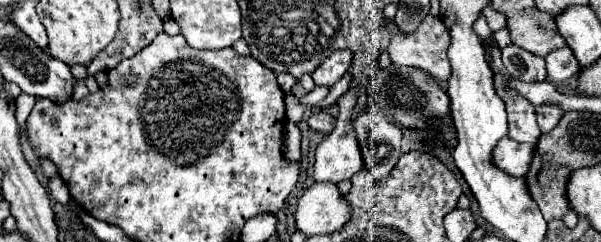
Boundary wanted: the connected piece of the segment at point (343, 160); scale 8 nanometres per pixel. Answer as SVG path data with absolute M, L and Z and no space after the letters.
M347 92L339 98L339 118L335 122L335 128L331 134L327 134L321 144L315 150L315 166L313 166L313 178L315 182L333 182L339 184L341 180L349 180L353 174L357 174L363 168L363 154L359 152L359 144L355 140L355 130L351 128L351 116L355 108L355 94Z

